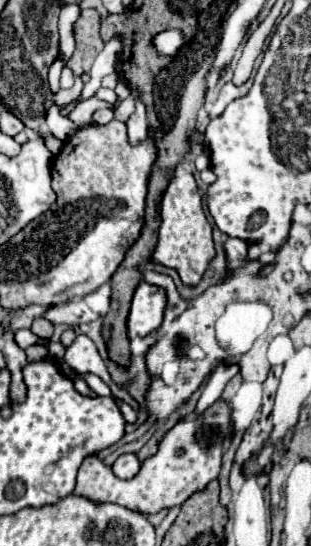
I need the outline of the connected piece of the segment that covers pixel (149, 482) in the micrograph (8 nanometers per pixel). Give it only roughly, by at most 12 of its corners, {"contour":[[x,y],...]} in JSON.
{"contour":[[229,406],[171,428],[139,474],[83,460],[73,494],[159,512],[219,476]]}

